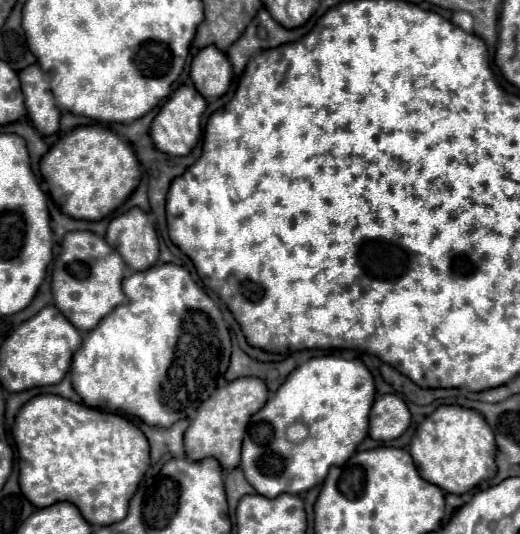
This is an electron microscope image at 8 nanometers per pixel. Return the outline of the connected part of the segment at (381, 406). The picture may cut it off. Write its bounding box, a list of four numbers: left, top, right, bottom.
[368,395,410,441]

